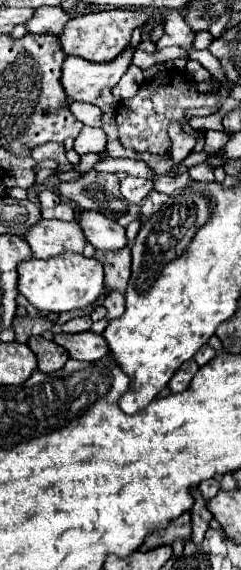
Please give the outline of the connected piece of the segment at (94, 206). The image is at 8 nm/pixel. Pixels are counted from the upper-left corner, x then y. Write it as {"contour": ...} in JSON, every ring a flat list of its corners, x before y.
{"contour":[[91,170,91,172,79,174,79,178,75,180,59,182,55,190,63,200,75,202,79,210,103,212,105,216,111,216,111,220,119,222,121,226,127,226,133,220,145,218,141,212,141,206,129,204,127,200,123,200,119,192,117,174]]}

